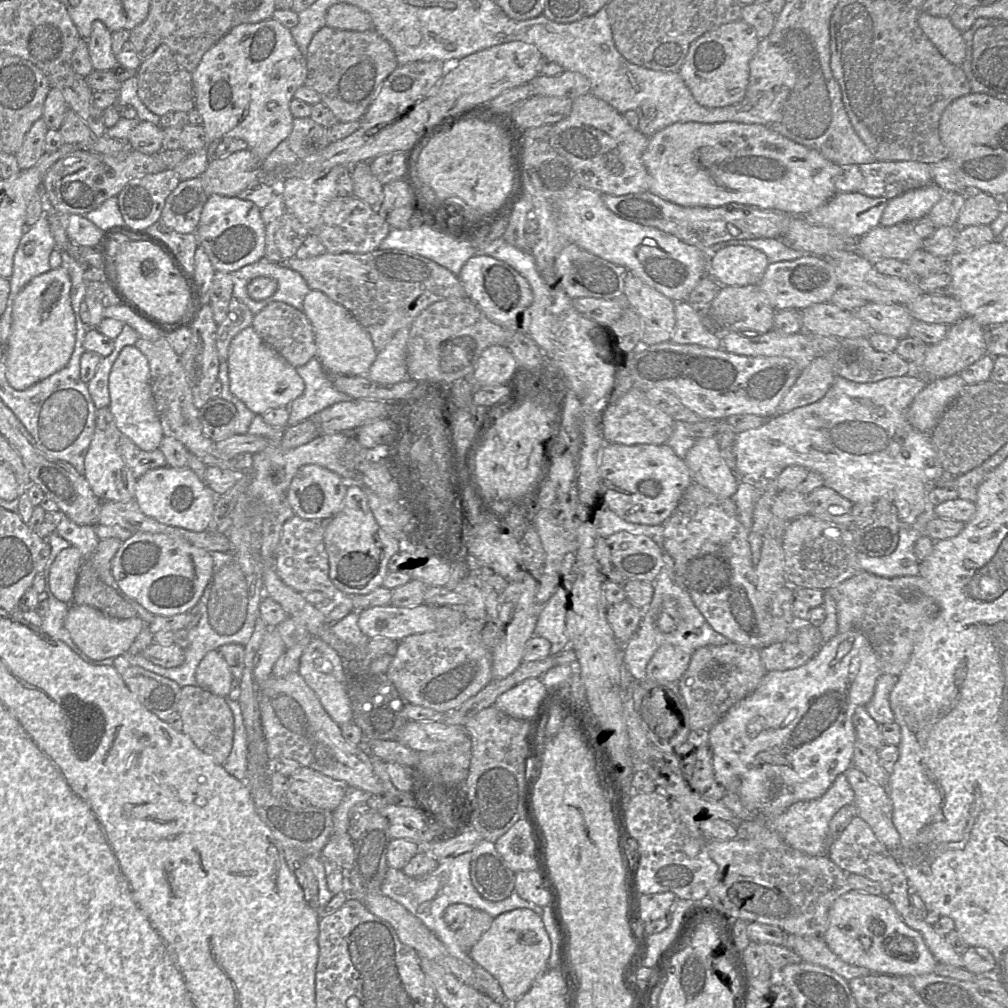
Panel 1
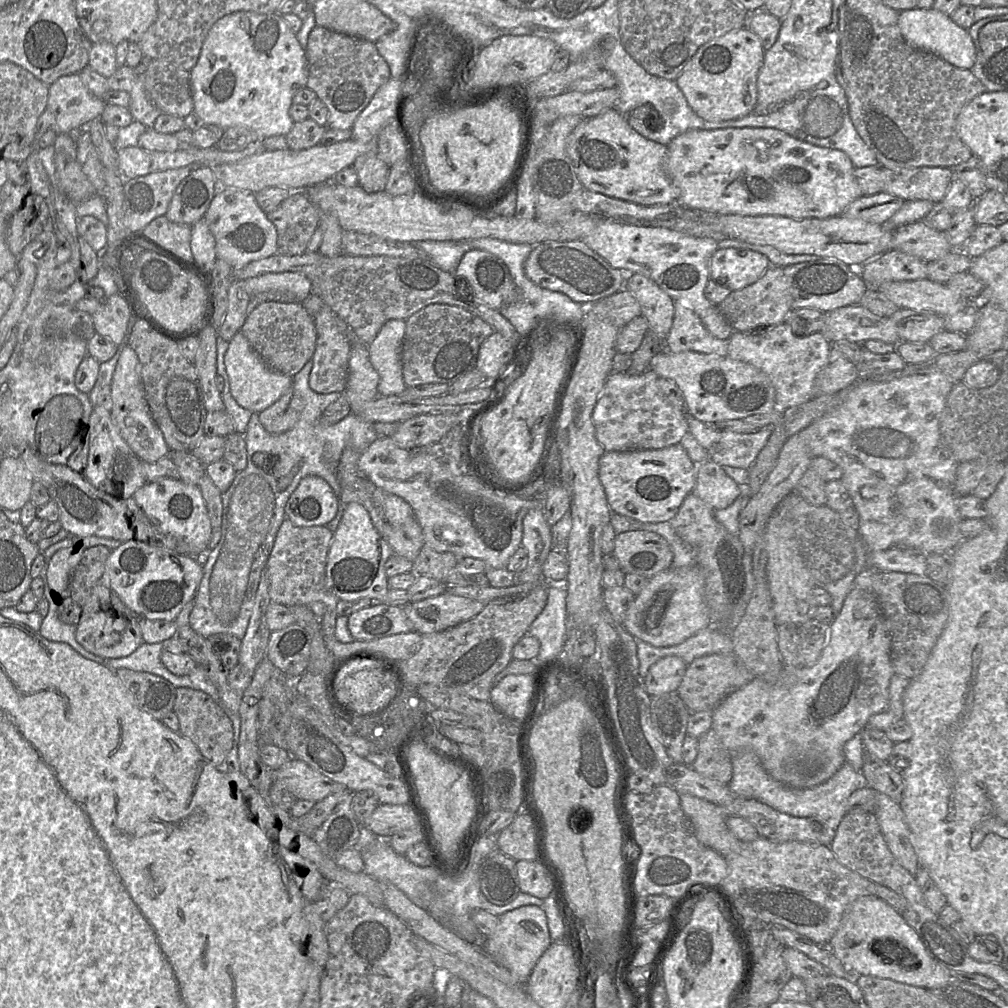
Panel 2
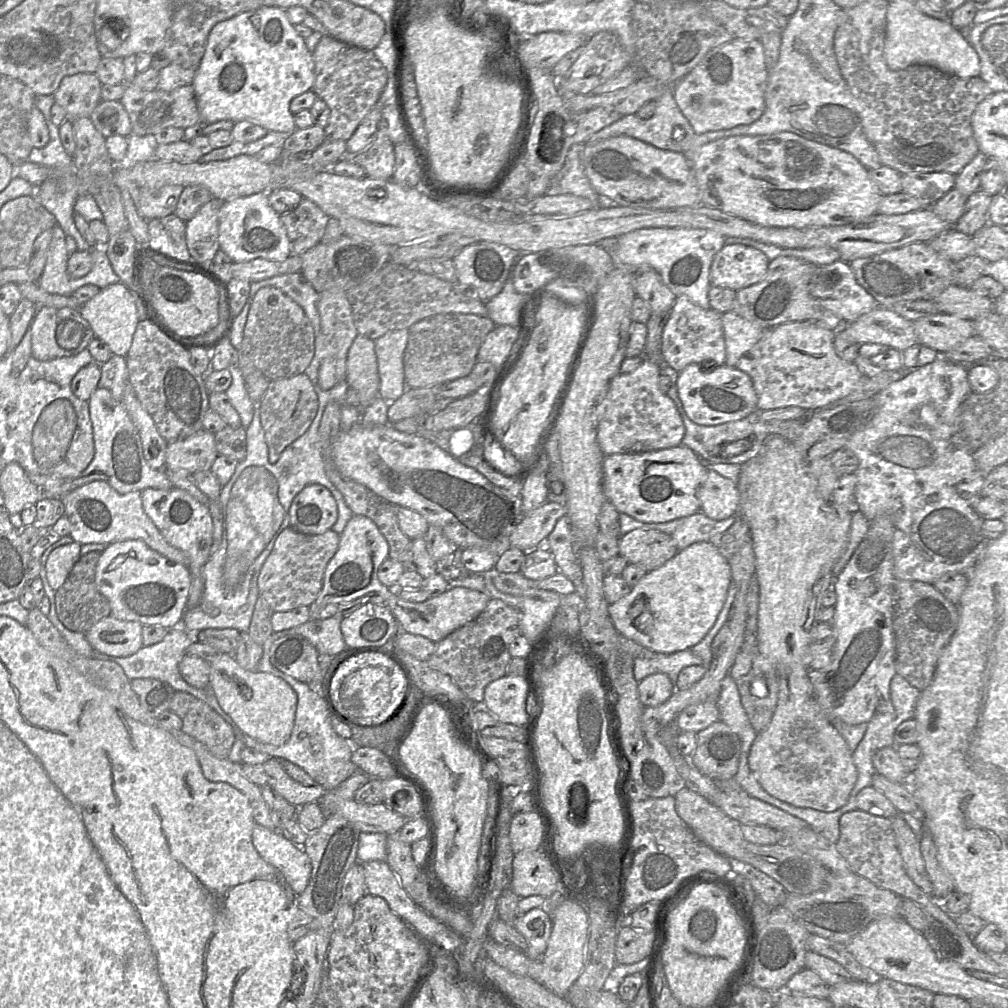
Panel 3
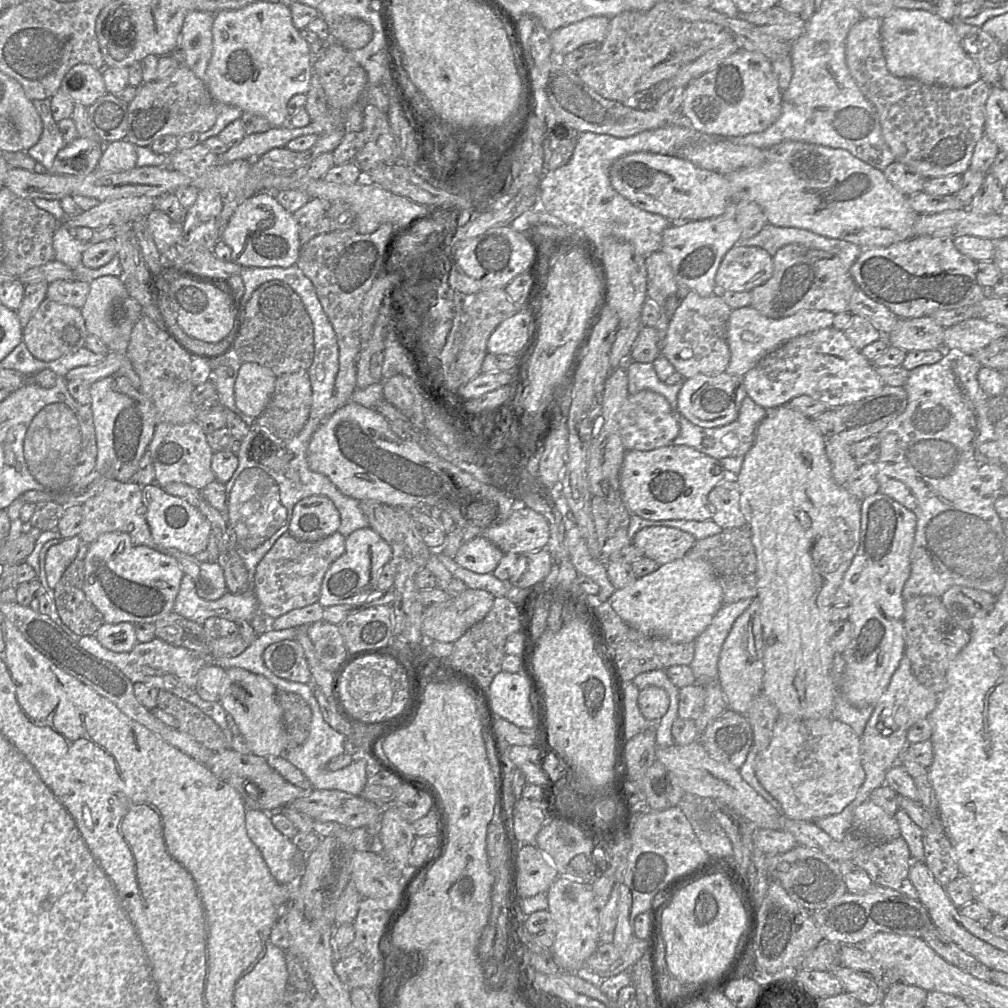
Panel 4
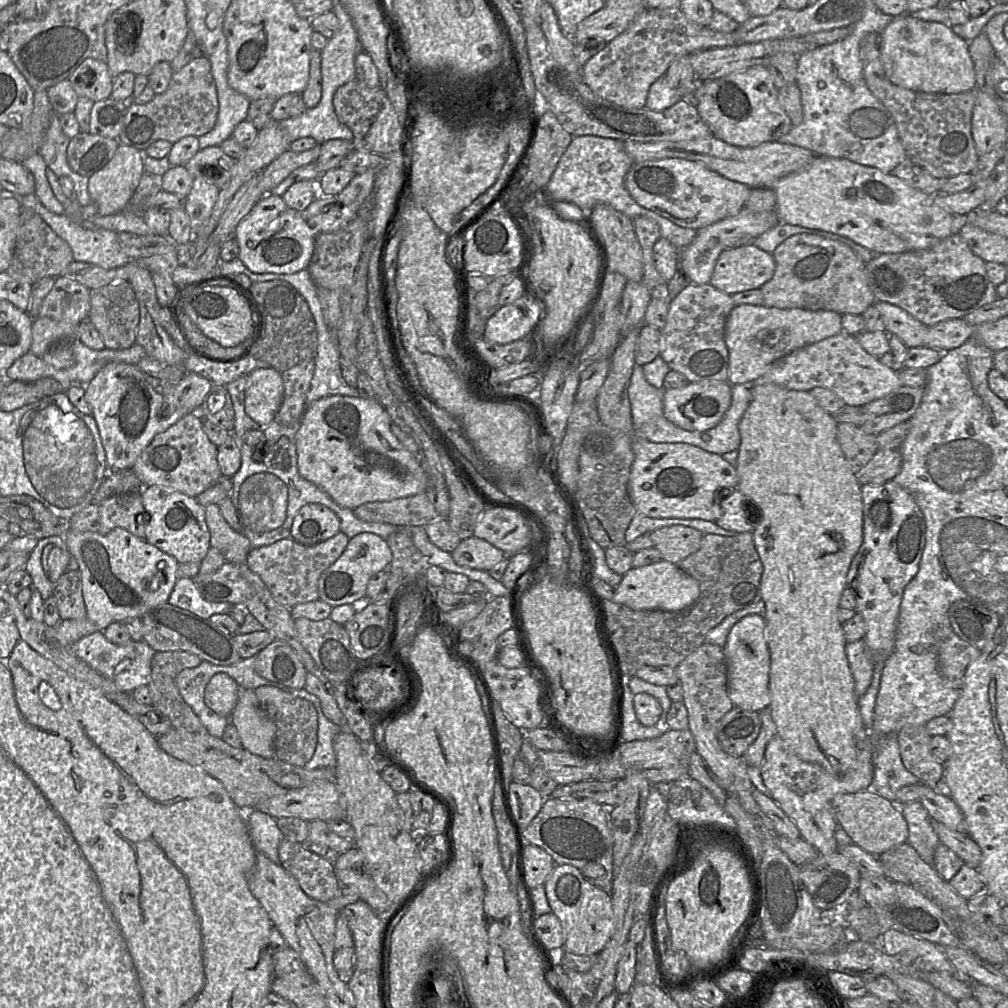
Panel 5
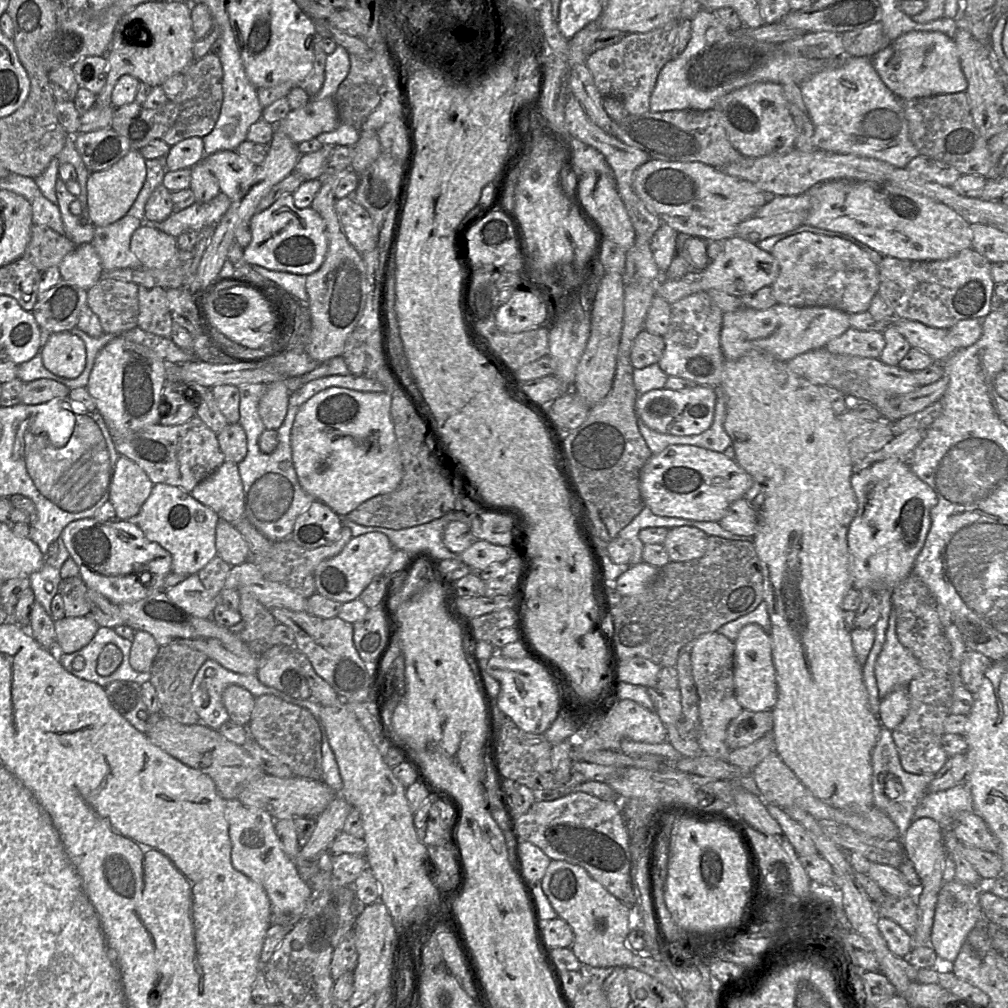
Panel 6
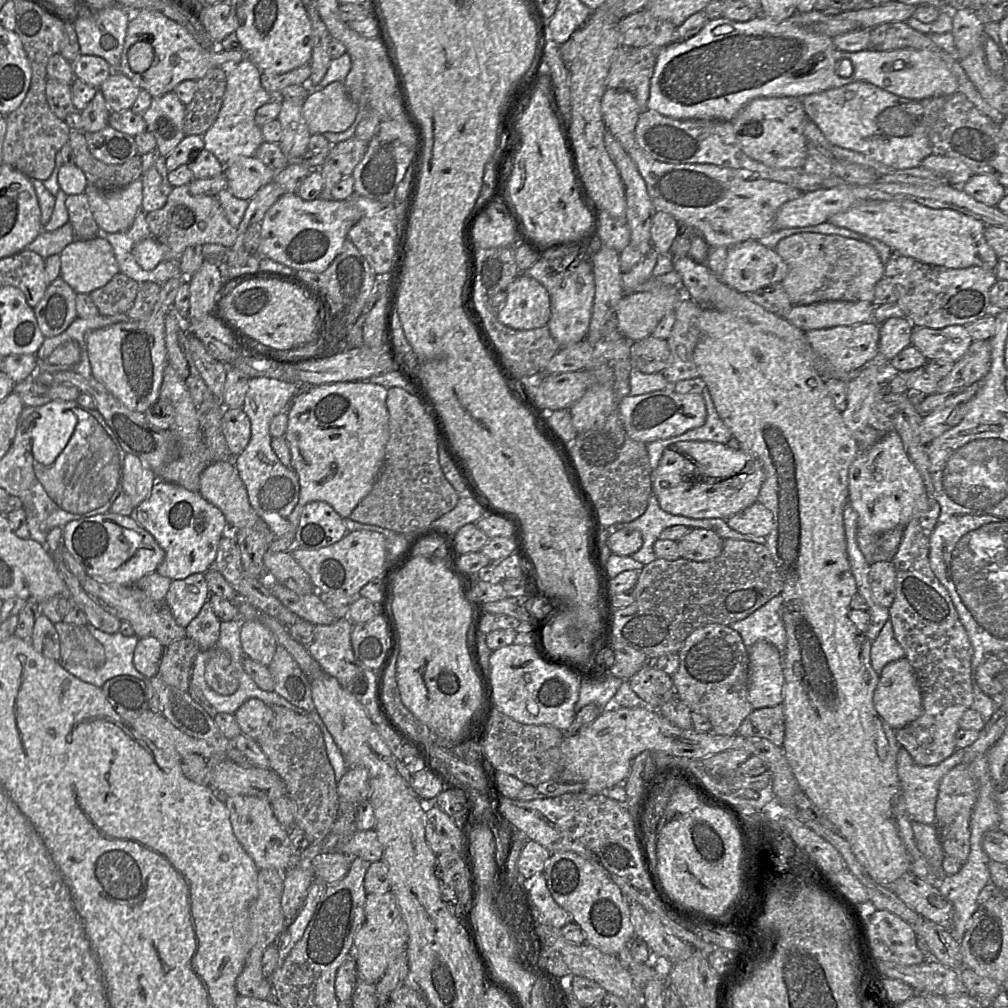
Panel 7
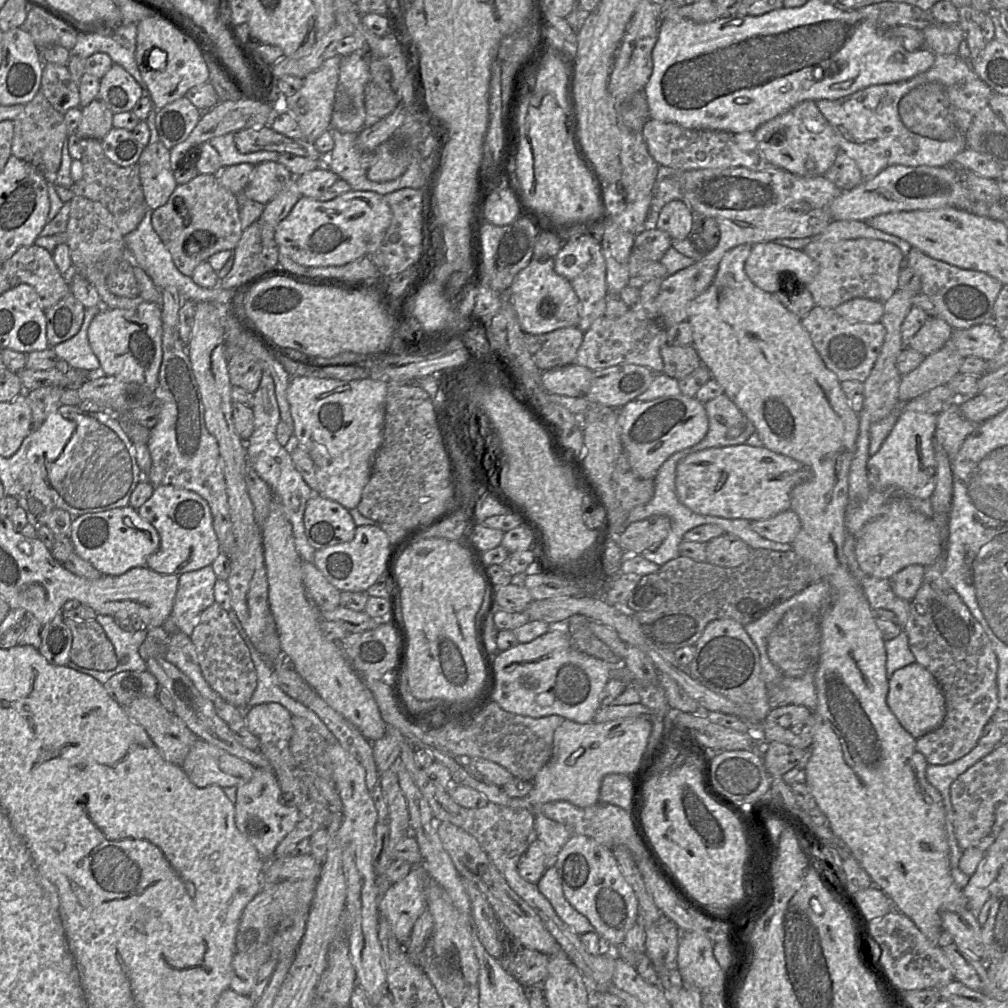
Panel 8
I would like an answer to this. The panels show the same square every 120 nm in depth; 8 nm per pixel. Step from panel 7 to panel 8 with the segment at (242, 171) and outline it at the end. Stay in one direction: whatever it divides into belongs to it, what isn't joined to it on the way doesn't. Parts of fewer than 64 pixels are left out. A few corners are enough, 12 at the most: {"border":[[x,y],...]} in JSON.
{"border":[[255,165],[244,196],[263,205],[294,176],[284,165]]}

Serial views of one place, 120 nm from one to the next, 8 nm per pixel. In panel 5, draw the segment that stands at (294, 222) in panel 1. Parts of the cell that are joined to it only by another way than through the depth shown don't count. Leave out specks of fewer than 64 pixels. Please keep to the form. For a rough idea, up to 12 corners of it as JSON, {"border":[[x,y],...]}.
{"border":[[337,195],[314,198],[299,212],[316,236],[357,216]]}

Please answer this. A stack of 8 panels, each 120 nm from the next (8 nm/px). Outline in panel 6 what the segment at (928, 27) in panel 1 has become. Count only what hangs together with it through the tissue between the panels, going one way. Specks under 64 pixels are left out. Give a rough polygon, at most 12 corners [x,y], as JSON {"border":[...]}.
{"border":[[911,31],[871,57],[900,99],[965,92],[956,42]]}

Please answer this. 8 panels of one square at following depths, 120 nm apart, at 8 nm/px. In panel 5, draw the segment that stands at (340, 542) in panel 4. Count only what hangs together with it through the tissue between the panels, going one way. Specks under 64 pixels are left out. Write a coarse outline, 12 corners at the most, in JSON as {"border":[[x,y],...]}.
{"border":[[341,531],[305,546],[289,537],[252,548],[246,564],[279,604],[319,599],[342,555]]}

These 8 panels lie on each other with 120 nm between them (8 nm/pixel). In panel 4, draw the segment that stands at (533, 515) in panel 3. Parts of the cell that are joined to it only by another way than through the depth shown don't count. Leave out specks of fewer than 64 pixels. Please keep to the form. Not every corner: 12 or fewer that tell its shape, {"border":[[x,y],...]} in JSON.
{"border":[[517,506],[486,537],[505,554],[540,551],[548,544],[545,515]]}

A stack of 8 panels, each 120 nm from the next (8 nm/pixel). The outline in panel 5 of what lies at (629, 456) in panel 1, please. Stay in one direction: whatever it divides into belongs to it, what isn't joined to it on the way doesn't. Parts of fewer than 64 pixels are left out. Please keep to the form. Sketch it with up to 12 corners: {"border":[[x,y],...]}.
{"border":[[632,436],[627,484],[650,518],[721,515],[736,466],[687,443]]}

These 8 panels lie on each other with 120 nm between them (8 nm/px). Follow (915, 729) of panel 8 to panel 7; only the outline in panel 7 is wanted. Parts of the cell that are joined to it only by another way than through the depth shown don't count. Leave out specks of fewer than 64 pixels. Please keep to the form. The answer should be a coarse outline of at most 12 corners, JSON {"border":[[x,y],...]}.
{"border":[[907,658],[885,665],[873,701],[895,731],[922,715]]}

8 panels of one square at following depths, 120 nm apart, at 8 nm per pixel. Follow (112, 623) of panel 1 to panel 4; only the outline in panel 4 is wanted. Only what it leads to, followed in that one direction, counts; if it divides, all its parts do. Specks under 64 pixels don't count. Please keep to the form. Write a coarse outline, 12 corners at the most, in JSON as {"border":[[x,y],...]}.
{"border":[[103,623],[94,635],[116,653],[138,643],[133,623]]}

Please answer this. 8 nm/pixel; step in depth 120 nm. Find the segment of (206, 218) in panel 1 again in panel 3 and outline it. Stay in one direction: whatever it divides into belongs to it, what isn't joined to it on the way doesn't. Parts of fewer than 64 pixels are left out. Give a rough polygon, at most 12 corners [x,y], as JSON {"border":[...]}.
{"border":[[267,193],[222,204],[218,243],[233,262],[292,253]]}

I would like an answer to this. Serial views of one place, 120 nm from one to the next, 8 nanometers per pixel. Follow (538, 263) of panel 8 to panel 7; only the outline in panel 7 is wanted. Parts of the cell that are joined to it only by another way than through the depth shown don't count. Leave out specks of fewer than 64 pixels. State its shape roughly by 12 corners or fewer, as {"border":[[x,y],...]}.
{"border":[[519,273],[496,314],[515,330],[547,326],[551,300]]}

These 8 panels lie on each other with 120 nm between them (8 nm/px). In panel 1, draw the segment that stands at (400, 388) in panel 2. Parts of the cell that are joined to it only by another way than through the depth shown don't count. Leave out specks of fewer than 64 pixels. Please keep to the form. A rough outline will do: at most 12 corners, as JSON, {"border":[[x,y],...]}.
{"border":[[409,327],[399,329],[377,356],[368,378],[393,385],[410,379]]}

